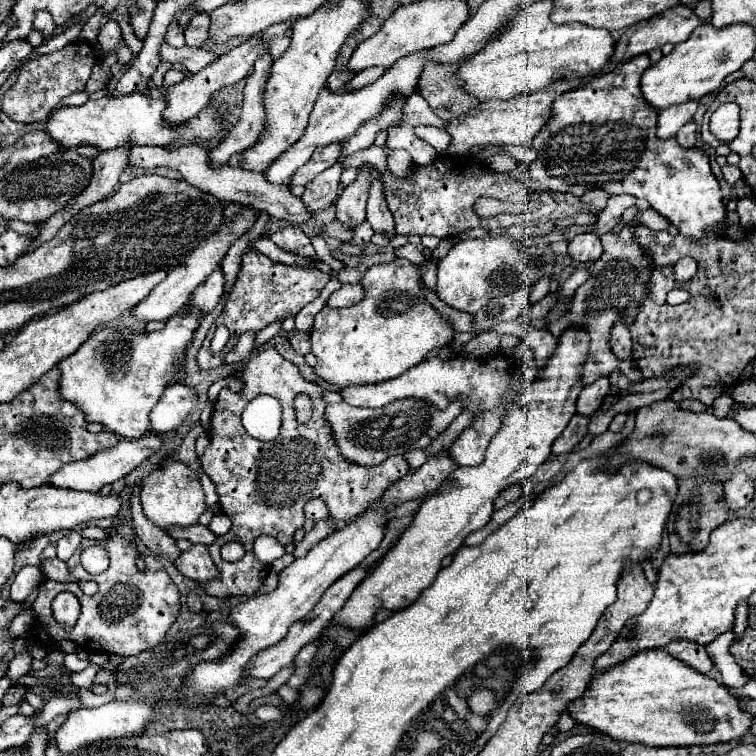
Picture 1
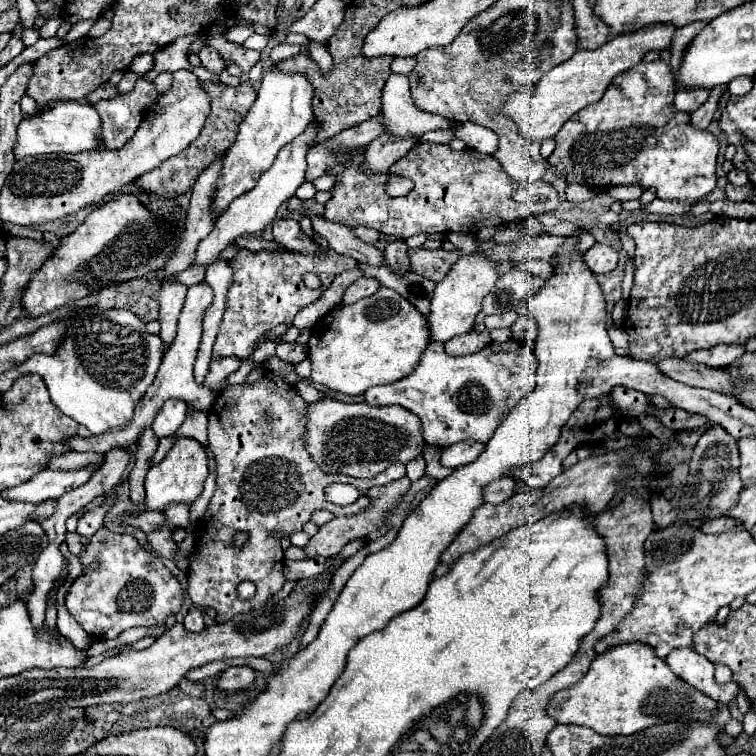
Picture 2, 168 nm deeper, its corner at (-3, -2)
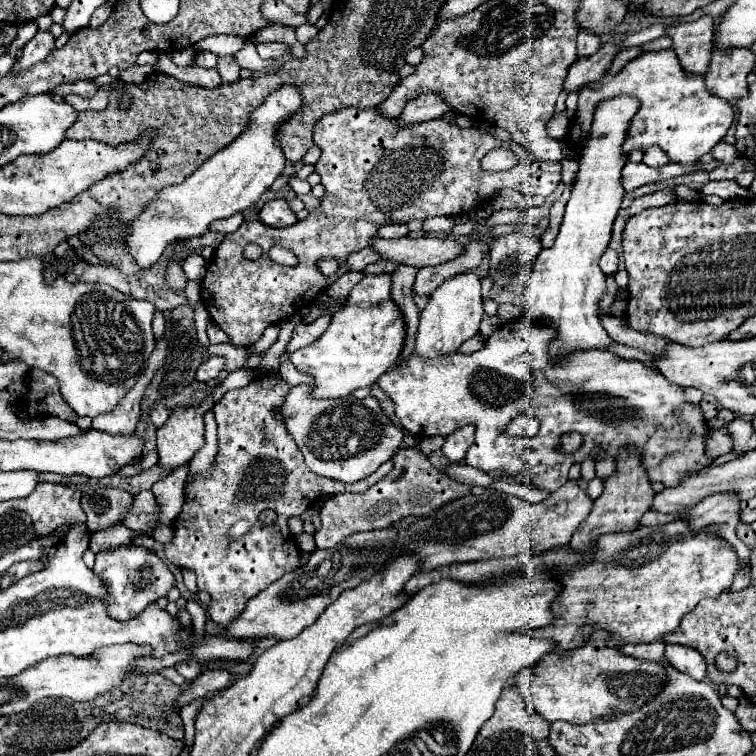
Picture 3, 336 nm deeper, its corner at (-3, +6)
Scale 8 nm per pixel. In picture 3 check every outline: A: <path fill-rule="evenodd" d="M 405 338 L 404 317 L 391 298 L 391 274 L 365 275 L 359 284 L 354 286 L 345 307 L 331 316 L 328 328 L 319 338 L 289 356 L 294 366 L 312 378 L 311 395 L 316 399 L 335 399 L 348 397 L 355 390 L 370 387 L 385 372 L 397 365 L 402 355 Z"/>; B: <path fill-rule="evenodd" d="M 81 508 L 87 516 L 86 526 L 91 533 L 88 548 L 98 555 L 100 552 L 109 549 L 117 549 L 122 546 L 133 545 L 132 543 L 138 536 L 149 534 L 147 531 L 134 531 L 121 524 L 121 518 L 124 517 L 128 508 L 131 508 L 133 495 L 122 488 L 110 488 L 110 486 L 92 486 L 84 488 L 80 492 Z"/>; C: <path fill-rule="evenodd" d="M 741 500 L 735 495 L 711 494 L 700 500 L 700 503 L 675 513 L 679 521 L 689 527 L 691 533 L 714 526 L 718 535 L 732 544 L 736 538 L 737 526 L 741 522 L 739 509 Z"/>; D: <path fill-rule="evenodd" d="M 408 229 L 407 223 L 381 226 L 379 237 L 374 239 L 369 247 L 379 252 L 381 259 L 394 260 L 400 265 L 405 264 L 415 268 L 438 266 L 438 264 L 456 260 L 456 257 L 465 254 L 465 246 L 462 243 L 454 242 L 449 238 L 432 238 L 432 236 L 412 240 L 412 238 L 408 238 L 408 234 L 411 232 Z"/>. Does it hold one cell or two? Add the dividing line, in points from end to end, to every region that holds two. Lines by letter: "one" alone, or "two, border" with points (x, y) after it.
A: one
B: two, border (120, 524), (105, 528), (91, 533)
C: one
D: two, border (378, 237), (393, 238), (407, 237)

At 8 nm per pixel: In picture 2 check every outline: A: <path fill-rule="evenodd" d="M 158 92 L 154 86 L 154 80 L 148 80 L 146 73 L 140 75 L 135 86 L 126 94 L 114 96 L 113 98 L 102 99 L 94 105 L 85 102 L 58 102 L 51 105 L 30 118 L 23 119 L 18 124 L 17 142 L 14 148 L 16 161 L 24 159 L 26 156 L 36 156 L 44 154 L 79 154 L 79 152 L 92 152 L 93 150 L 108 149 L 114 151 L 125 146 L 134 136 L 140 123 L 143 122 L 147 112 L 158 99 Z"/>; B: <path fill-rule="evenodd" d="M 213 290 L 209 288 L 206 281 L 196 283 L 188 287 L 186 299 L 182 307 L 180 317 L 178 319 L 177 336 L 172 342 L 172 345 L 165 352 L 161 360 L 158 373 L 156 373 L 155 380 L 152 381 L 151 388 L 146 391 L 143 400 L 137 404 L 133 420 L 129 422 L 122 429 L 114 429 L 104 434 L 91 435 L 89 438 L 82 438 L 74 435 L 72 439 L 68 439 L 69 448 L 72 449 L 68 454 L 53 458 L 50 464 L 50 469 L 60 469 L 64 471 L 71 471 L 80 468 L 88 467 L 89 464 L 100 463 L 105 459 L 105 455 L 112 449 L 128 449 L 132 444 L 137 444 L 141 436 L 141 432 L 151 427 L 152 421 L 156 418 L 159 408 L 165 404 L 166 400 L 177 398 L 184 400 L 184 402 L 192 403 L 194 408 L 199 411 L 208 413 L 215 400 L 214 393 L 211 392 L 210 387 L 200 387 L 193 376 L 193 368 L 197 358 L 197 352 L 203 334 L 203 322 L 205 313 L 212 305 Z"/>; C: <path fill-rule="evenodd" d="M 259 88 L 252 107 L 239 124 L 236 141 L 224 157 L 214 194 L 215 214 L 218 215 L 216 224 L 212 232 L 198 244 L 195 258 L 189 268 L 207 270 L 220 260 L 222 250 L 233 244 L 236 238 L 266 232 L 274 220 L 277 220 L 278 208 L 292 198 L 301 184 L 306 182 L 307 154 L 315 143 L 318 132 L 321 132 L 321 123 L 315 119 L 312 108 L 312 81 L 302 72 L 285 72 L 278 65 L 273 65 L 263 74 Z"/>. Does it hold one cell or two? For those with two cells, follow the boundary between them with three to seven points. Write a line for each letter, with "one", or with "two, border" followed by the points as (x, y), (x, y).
A: two, border (93, 105), (100, 118), (103, 148)
B: two, border (72, 450), (92, 451), (104, 455)
C: two, border (314, 119), (276, 154), (273, 162), (256, 183), (239, 195), (218, 216)

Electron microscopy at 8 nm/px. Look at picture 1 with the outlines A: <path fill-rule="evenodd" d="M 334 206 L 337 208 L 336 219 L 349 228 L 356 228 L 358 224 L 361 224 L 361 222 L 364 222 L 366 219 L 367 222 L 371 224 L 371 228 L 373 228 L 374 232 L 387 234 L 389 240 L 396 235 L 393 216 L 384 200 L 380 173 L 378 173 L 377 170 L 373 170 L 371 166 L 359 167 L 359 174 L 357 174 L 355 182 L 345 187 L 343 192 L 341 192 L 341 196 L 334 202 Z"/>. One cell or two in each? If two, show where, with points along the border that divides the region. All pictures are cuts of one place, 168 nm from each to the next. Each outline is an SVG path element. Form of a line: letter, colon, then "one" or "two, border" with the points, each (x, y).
A: two, border (373, 170), (370, 173), (371, 184), (365, 205), (366, 218)

